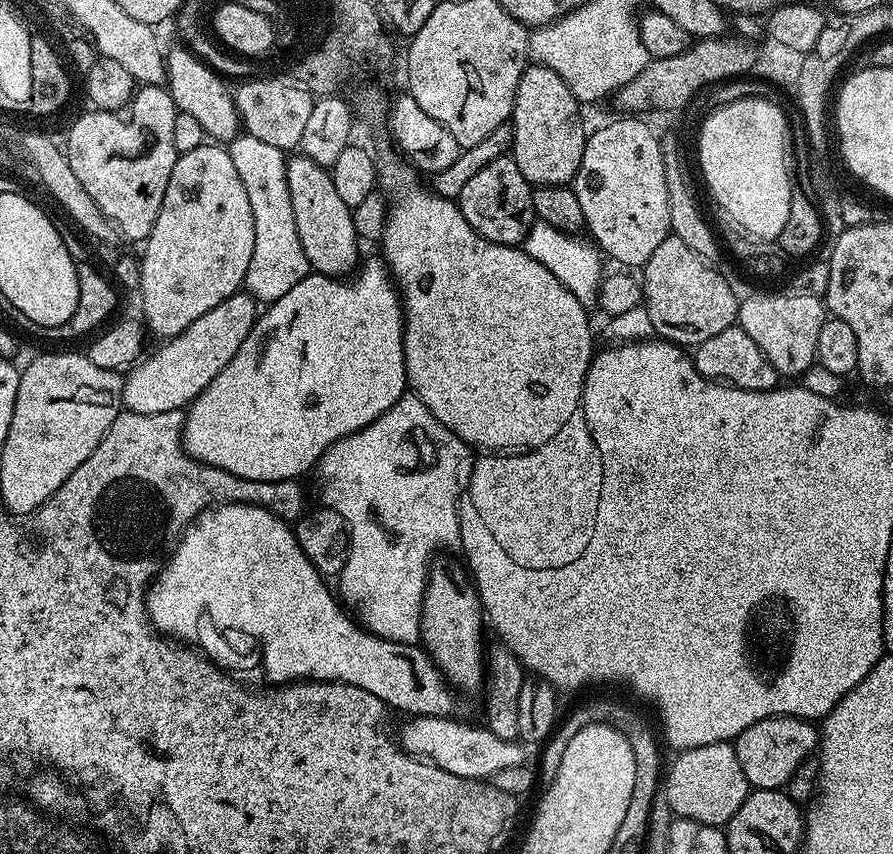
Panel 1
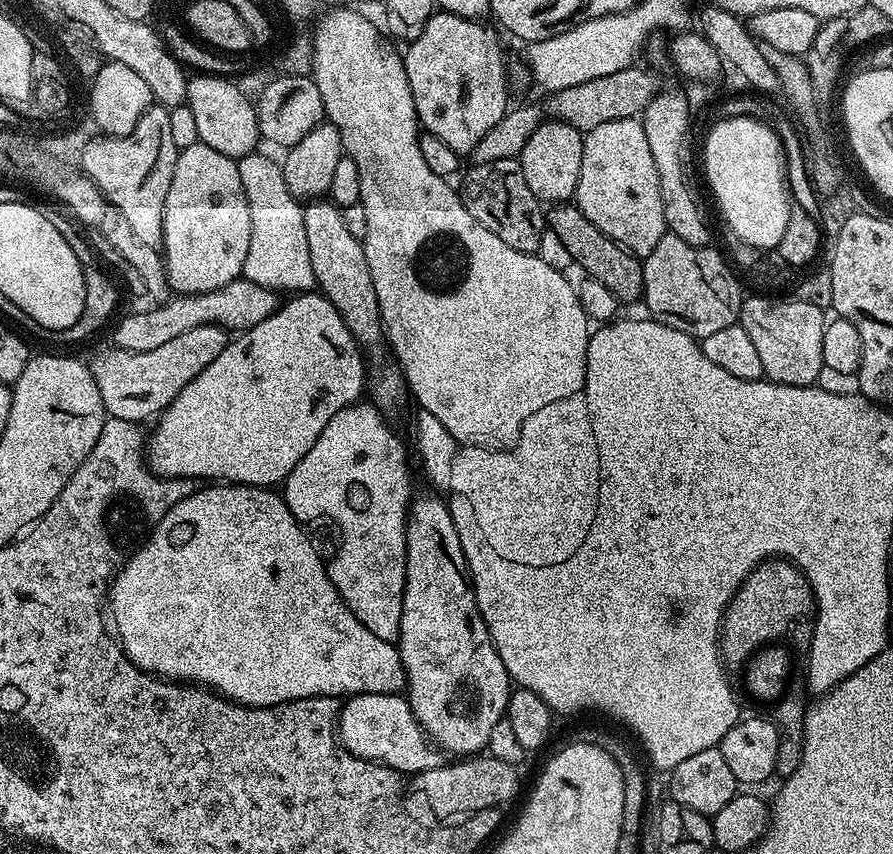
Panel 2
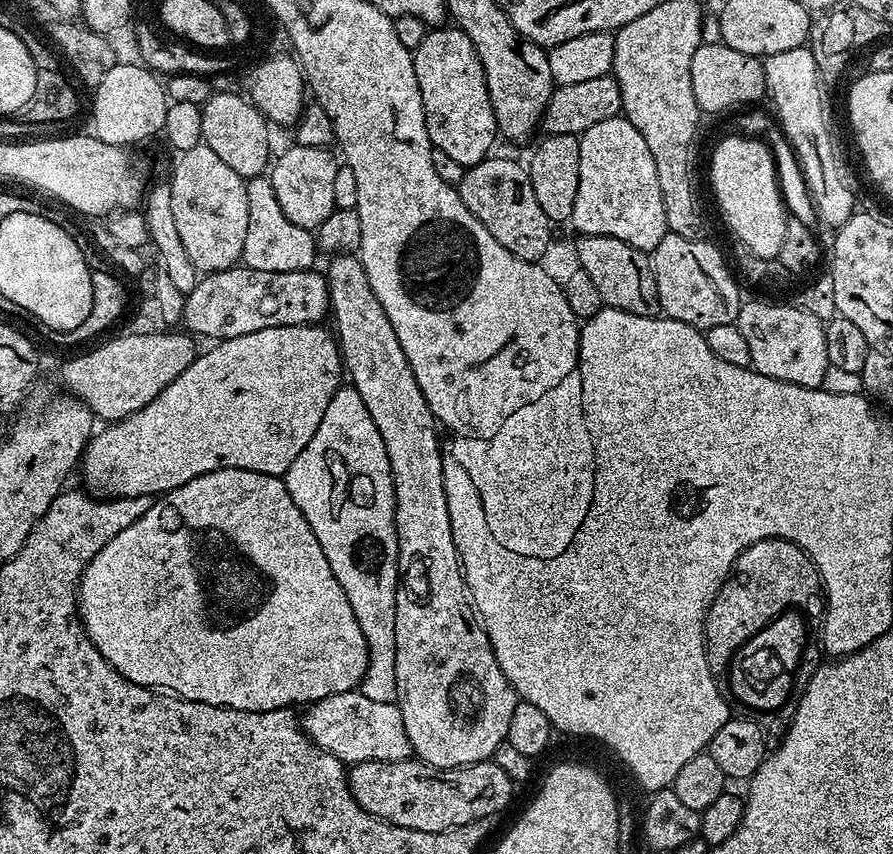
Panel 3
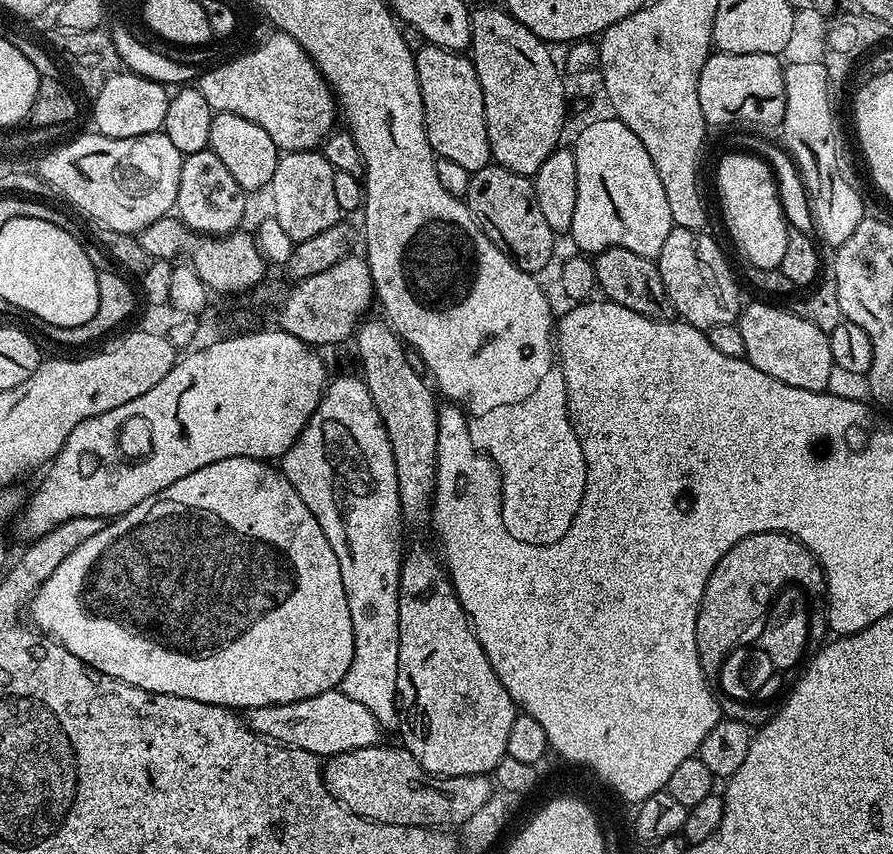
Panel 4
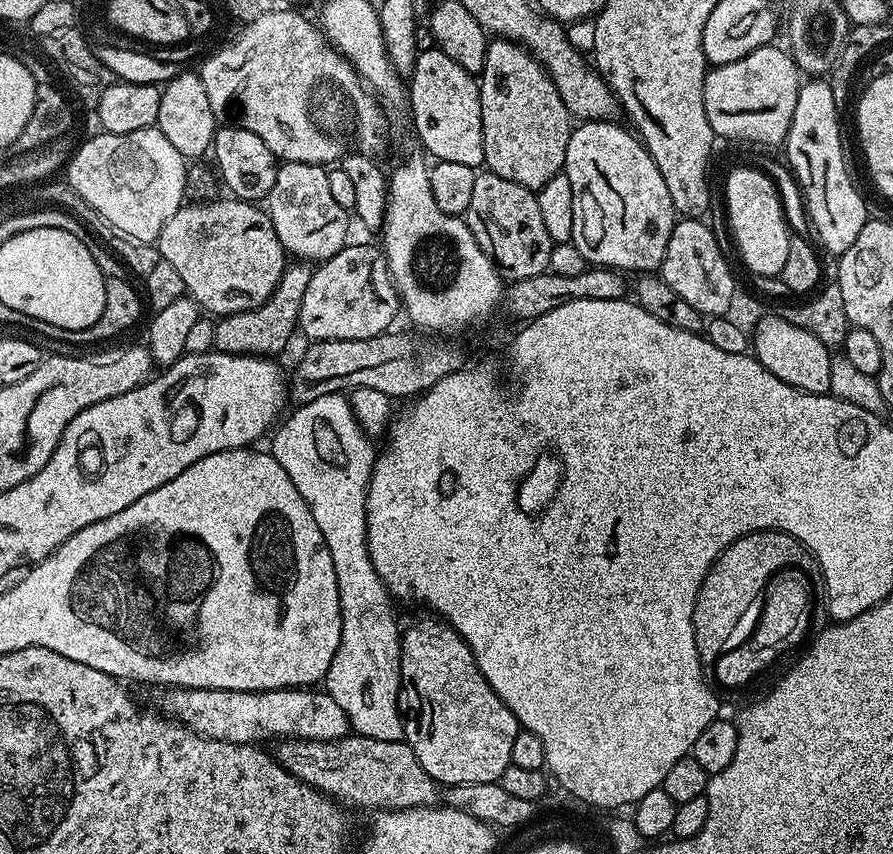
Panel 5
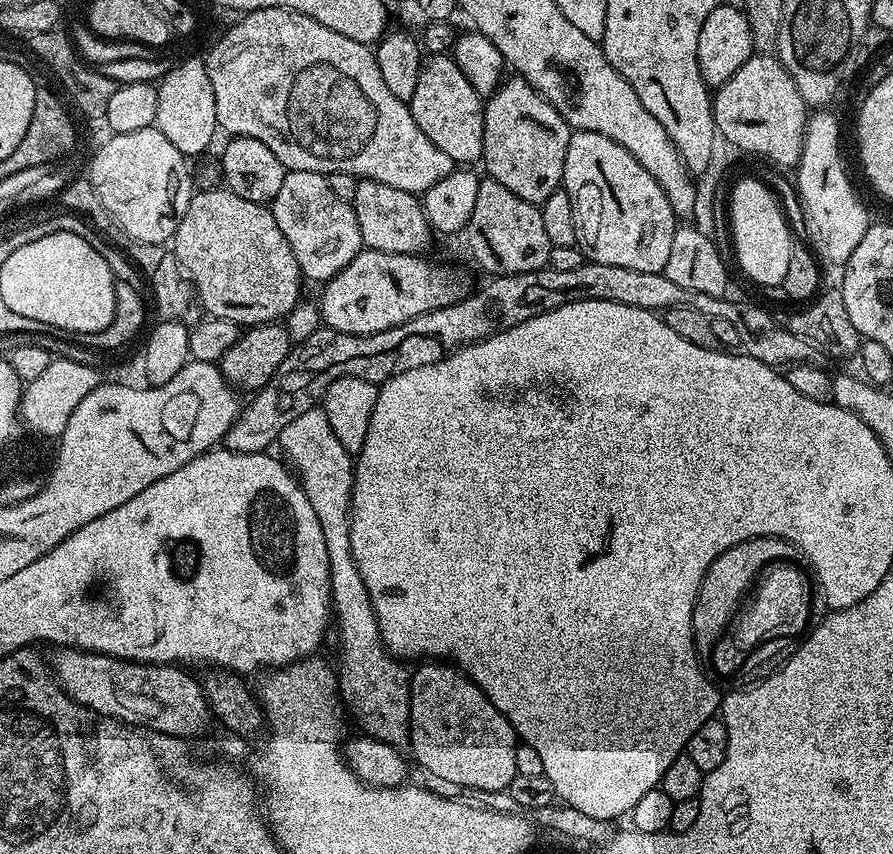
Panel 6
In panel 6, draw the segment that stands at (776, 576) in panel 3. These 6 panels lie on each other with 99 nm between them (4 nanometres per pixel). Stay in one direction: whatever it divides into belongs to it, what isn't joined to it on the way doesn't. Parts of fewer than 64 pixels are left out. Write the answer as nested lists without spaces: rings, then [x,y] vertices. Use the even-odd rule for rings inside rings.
[[[759,536],[730,546],[710,562],[710,570],[706,570],[706,578],[702,578],[692,611],[692,641],[701,657],[711,657],[714,646],[732,627],[750,589],[767,564],[773,564],[775,560],[792,560],[797,552],[798,549],[781,536]]]

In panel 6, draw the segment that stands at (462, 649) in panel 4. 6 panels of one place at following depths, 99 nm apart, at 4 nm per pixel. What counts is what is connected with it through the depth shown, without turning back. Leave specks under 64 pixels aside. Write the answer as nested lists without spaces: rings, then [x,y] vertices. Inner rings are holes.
[[[424,662],[410,676],[410,734],[411,759],[417,765],[438,774],[447,781],[474,791],[507,790],[516,777],[516,746],[518,737],[510,722],[486,698],[486,694],[465,672],[448,662]]]

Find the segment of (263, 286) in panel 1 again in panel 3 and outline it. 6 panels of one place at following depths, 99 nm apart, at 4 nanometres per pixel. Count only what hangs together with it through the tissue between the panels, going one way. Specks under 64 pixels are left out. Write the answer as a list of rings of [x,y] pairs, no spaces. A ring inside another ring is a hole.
[[[251,177],[246,186],[250,220],[247,222],[246,238],[243,239],[243,265],[271,273],[309,271],[315,265],[315,256],[318,256],[313,233],[307,228],[295,226],[286,218],[269,177]]]

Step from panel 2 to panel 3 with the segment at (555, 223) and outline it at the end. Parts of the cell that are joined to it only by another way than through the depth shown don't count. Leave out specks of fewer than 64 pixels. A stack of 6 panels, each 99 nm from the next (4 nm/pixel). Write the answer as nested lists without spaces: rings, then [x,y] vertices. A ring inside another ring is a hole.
[[[609,235],[580,236],[576,244],[579,269],[593,279],[602,295],[605,307],[620,309],[636,317],[652,317],[661,313],[658,286],[654,279],[651,259],[628,242]]]

